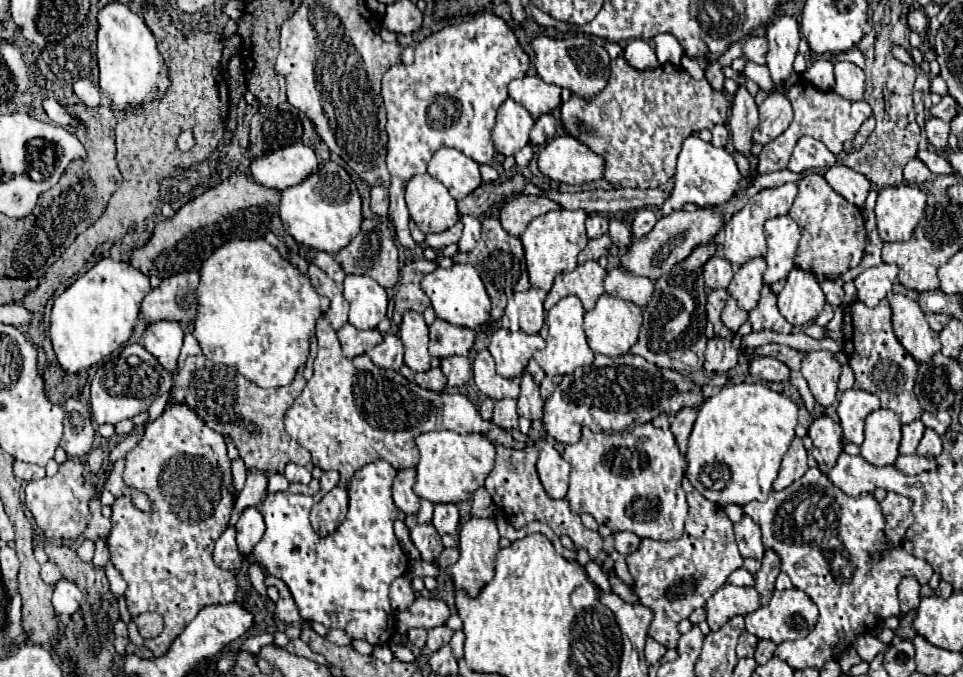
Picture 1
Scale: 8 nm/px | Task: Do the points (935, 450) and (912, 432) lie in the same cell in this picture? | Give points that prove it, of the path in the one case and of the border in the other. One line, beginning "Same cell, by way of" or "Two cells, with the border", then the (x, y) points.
Two cells, with the border (916, 454), (917, 447), (919, 446), (921, 439), (923, 438), (926, 428)

